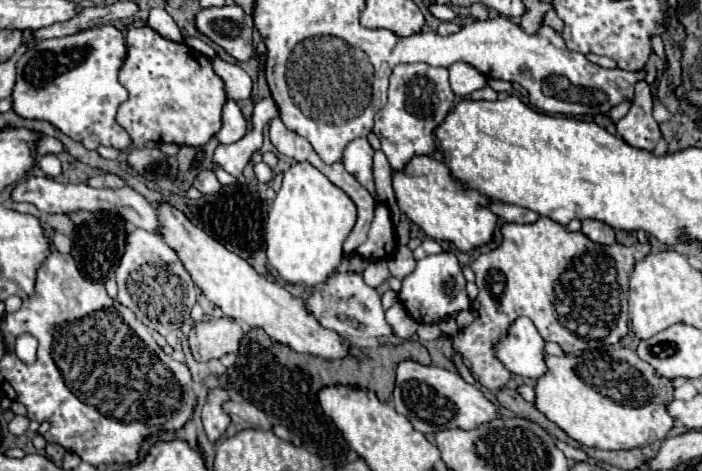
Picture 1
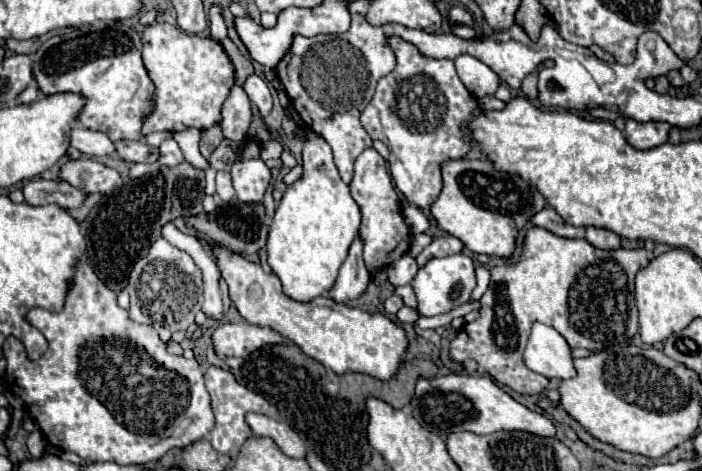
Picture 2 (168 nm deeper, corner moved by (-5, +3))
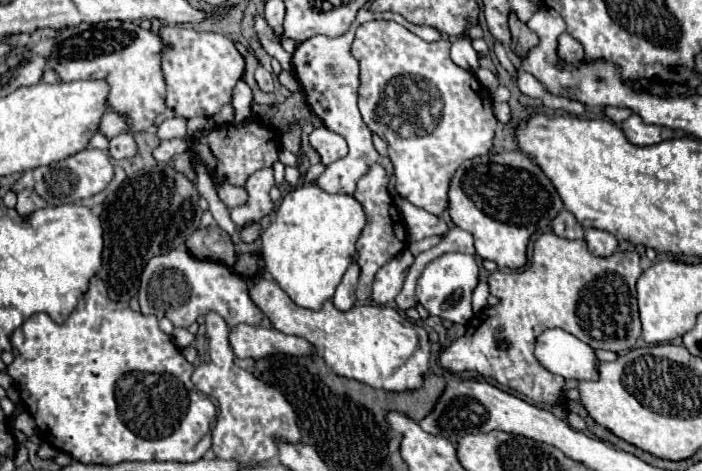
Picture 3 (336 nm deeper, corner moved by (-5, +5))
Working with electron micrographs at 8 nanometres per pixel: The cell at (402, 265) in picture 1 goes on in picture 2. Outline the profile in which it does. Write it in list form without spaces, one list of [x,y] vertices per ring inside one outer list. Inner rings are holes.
[[[403,254],[397,262],[393,262],[389,268],[387,268],[387,274],[389,274],[389,282],[393,286],[403,286],[403,284],[409,284],[415,274],[417,274],[419,266],[417,266],[417,260],[409,254]]]

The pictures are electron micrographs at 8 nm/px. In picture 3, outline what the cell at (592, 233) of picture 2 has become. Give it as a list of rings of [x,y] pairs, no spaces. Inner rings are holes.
[[[587,228],[585,230],[585,242],[589,246],[589,252],[595,256],[611,256],[617,252],[617,238],[611,236],[605,230],[597,230],[597,228]]]

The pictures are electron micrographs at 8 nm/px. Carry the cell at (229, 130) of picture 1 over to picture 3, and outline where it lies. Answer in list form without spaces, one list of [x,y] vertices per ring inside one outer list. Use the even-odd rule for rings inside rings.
[[[239,80],[233,92],[233,108],[235,108],[235,120],[233,124],[245,124],[247,120],[251,120],[251,100],[253,100],[253,92],[251,88]]]

